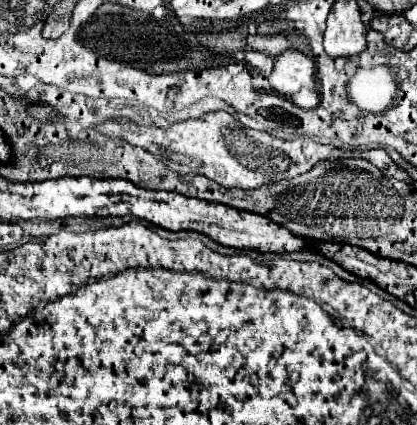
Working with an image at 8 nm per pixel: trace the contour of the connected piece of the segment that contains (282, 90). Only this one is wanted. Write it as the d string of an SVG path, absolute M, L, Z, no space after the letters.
M286 50L276 56L274 70L270 74L272 90L284 96L296 94L300 88L316 88L314 80L314 60L298 50Z

